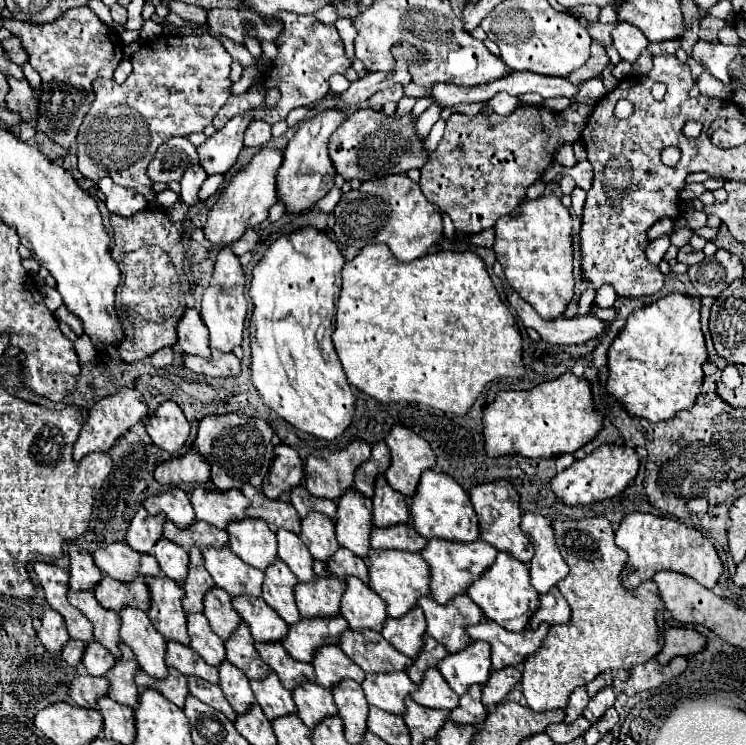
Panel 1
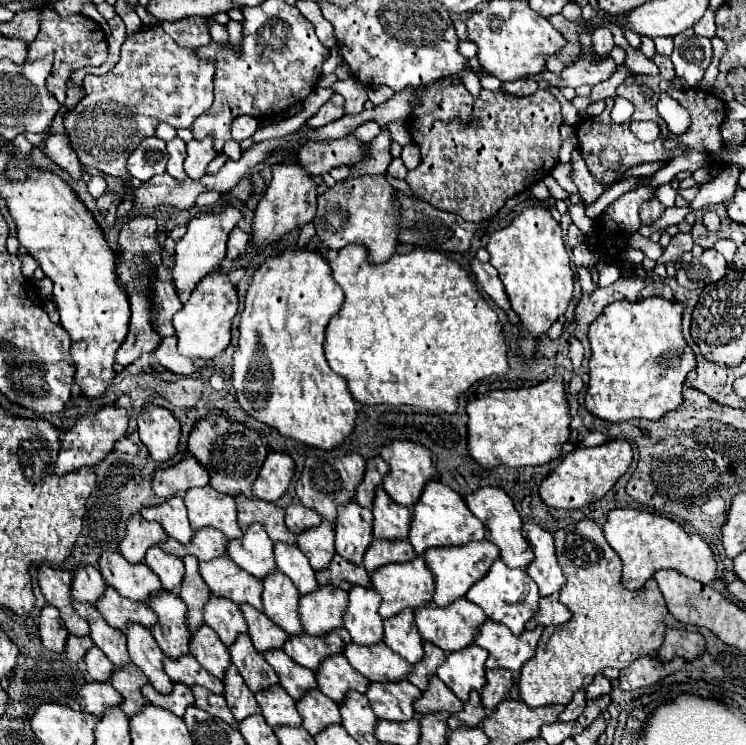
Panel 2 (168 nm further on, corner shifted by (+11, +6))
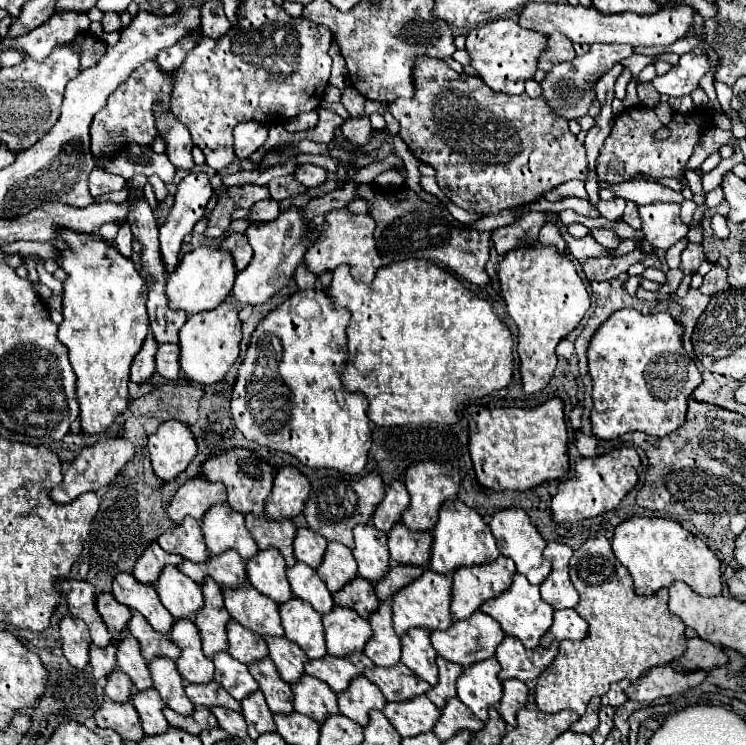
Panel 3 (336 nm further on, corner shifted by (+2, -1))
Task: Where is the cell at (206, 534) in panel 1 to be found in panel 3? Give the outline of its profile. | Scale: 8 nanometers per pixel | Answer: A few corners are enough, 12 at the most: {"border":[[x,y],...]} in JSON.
{"border":[[234,551],[202,565],[184,559],[178,569],[198,583],[246,583],[246,563]]}

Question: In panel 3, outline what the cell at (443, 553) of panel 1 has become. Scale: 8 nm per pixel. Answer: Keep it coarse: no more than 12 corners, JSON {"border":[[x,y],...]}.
{"border":[[508,557],[452,573],[452,617],[468,619],[512,583]]}

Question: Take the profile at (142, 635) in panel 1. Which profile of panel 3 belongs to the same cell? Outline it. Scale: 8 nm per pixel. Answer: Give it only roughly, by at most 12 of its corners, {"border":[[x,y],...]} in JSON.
{"border":[[148,661],[154,687],[176,713],[190,715],[194,705],[184,693],[176,663]]}

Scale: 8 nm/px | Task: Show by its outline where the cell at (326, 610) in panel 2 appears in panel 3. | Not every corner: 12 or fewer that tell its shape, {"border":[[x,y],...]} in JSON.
{"border":[[336,605],[324,621],[330,655],[362,651],[368,619]]}

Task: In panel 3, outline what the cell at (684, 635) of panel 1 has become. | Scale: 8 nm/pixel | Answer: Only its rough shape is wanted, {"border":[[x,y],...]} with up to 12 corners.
{"border":[[698,637],[670,665],[680,671],[712,671],[728,663],[722,649]]}

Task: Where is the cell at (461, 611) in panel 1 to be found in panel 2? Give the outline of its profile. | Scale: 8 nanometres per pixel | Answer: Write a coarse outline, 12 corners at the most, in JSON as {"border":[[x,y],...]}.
{"border":[[467,598],[423,606],[423,640],[457,652],[475,642],[485,612]]}

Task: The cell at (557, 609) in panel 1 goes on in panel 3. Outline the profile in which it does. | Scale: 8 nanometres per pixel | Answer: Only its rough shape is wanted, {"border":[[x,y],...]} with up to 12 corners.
{"border":[[574,609],[554,611],[556,641],[584,639],[588,623]]}

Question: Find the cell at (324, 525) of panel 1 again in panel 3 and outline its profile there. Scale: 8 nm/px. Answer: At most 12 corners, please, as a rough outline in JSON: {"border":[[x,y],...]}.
{"border":[[330,541],[316,571],[334,593],[354,579],[348,547]]}

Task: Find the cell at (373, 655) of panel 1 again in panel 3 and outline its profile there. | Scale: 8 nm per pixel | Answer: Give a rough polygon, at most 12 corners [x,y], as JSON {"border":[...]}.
{"border":[[406,665],[366,669],[386,701],[406,701],[430,689]]}

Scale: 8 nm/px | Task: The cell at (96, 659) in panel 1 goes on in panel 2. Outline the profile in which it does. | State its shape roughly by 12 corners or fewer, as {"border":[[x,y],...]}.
{"border":[[97,646],[85,656],[87,674],[95,682],[107,682],[113,664]]}

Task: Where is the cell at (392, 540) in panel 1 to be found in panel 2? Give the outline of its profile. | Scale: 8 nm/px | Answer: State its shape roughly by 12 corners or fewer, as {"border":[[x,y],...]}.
{"border":[[371,542],[363,566],[377,568],[413,560],[409,542]]}

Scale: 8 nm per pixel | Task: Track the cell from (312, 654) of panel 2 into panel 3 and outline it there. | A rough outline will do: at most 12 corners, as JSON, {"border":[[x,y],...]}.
{"border":[[364,653],[306,661],[304,673],[344,691],[366,667]]}

